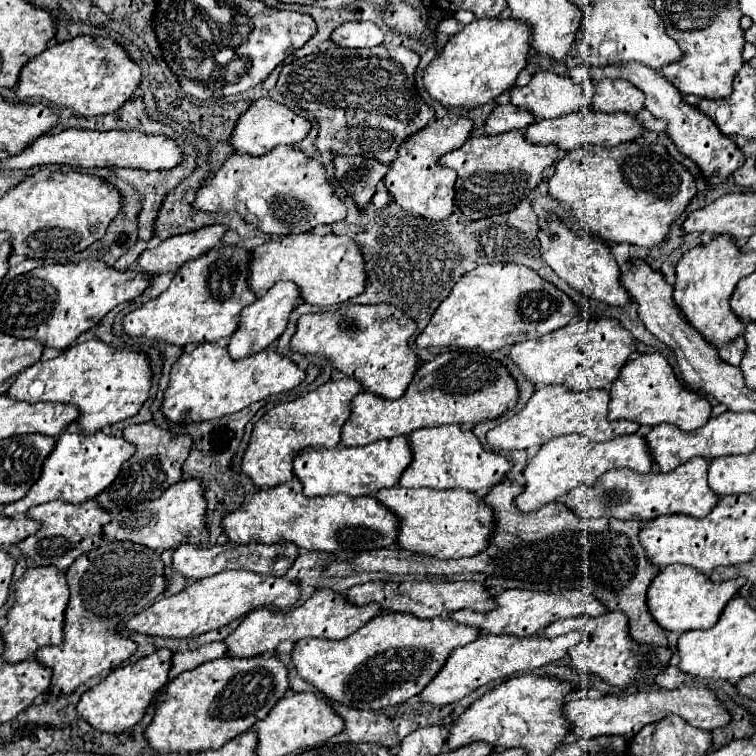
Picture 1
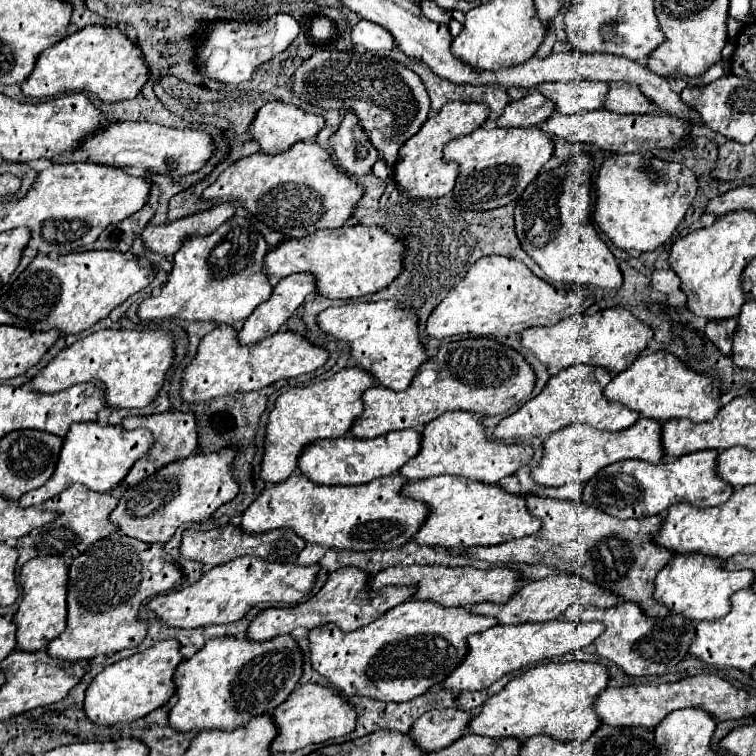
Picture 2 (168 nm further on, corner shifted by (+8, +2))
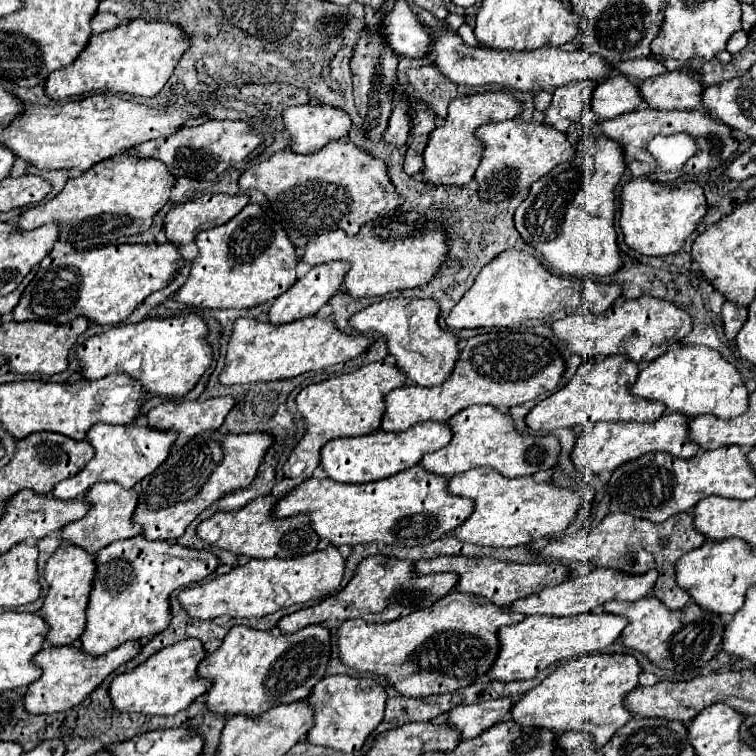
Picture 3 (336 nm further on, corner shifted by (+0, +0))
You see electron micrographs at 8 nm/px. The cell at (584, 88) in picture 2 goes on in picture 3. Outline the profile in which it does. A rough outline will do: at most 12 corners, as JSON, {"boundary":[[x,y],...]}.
{"boundary":[[621,74],[601,82],[591,100],[599,122],[633,112],[645,100]]}

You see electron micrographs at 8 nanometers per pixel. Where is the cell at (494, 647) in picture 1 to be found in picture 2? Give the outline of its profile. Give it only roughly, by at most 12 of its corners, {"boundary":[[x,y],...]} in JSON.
{"boundary":[[601,622],[493,626],[441,682],[483,690],[589,646]]}

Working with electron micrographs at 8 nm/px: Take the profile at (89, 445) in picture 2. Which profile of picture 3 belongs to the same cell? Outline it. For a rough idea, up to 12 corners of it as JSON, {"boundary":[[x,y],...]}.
{"boundary":[[95,424],[95,458],[53,488],[85,498],[97,482],[133,488],[161,466],[175,430]]}

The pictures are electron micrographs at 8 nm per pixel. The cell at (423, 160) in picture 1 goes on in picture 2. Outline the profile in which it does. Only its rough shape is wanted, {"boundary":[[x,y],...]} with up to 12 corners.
{"boundary":[[449,102],[401,148],[393,168],[411,198],[441,198],[457,164],[447,142],[479,128],[485,104]]}

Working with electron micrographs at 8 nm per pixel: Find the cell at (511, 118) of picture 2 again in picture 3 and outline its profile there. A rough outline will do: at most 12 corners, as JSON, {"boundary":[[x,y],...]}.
{"boundary":[[597,82],[559,86],[543,124],[576,146]]}

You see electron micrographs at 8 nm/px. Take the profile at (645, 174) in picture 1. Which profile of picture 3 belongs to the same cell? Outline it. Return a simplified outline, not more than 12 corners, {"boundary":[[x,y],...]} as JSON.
{"boundary":[[633,178],[621,190],[625,244],[677,254],[707,202],[697,182]]}

